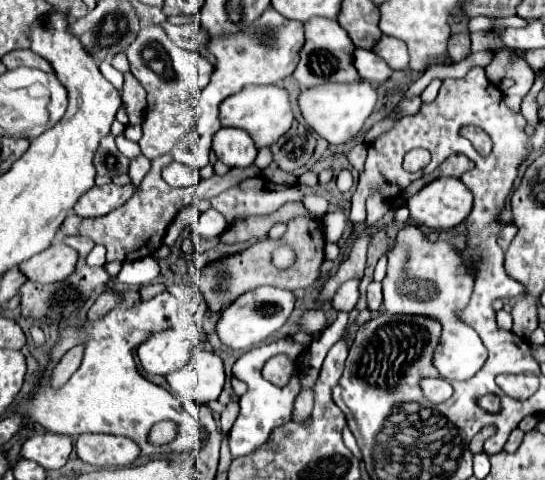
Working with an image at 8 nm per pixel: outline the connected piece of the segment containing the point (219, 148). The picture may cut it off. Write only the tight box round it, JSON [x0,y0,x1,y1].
[212,129,256,167]

